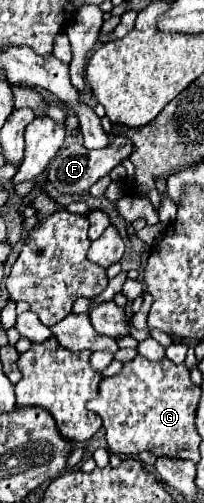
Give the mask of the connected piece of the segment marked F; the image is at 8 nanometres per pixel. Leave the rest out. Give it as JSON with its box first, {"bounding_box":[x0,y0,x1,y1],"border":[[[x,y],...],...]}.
{"bounding_box":[48,117,132,193],"border":[[[108,117],[102,119],[102,127],[104,127],[106,133],[114,135],[114,141],[112,141],[110,147],[98,149],[98,151],[90,151],[90,149],[86,149],[86,147],[80,145],[80,143],[72,143],[72,145],[68,145],[66,149],[58,151],[58,155],[50,161],[50,165],[48,165],[48,181],[50,181],[58,191],[62,191],[62,193],[82,193],[82,191],[88,193],[88,189],[90,189],[100,177],[106,177],[116,165],[120,165],[124,159],[130,157],[130,153],[132,153],[132,141],[130,141],[128,137],[124,137],[124,135],[116,135]]]}

